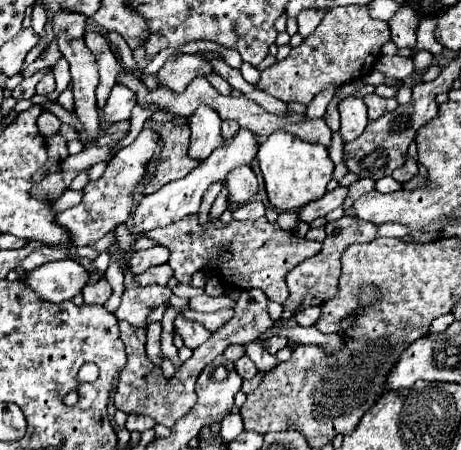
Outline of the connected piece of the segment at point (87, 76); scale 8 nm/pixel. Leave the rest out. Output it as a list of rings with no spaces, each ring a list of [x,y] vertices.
[[[57,39],[61,43],[61,53],[71,65],[71,81],[73,81],[73,93],[75,93],[75,115],[79,121],[83,121],[85,135],[97,135],[99,133],[99,109],[95,99],[95,89],[99,85],[99,71],[97,63],[93,61],[95,55],[87,49],[83,39]]]

